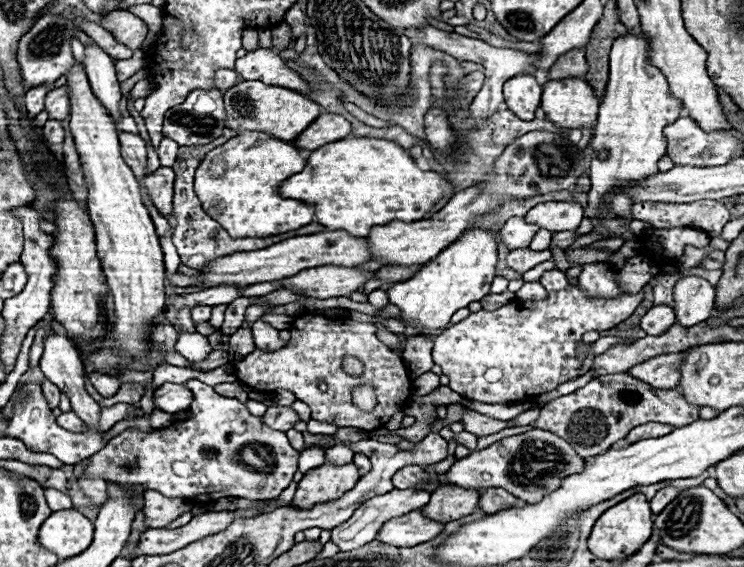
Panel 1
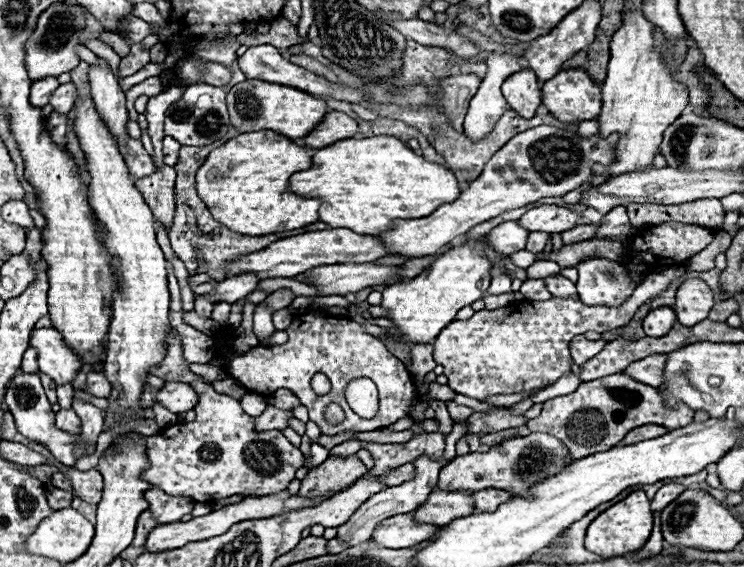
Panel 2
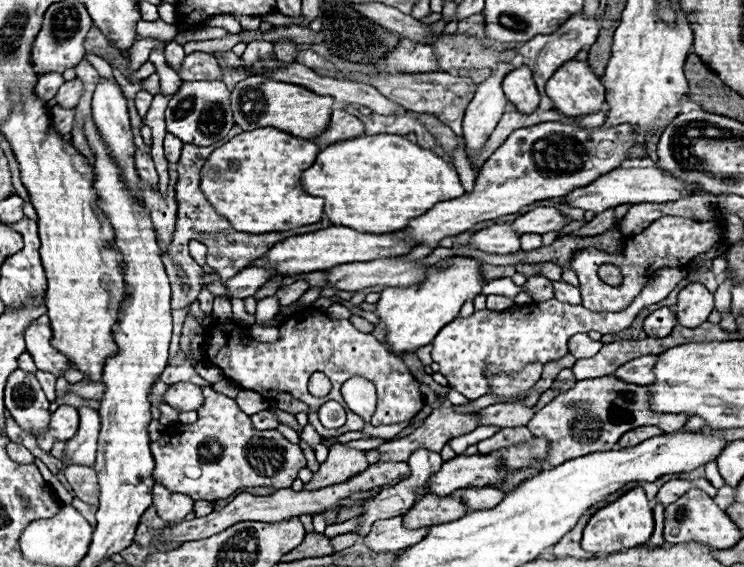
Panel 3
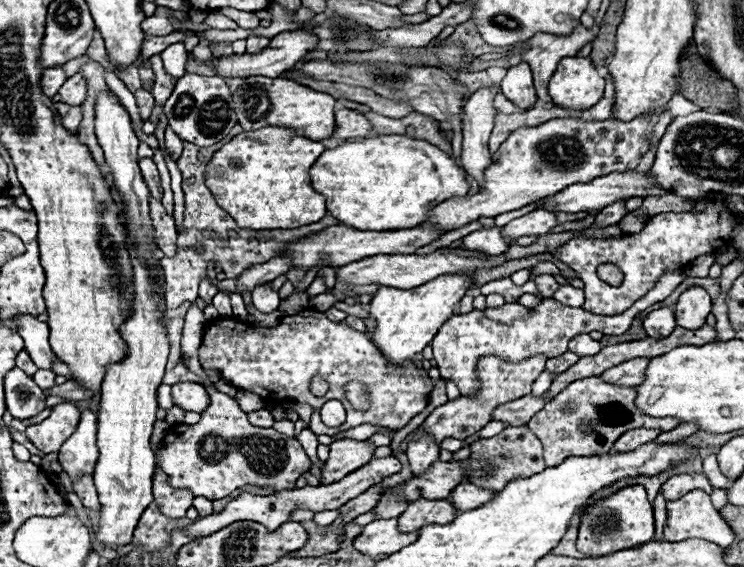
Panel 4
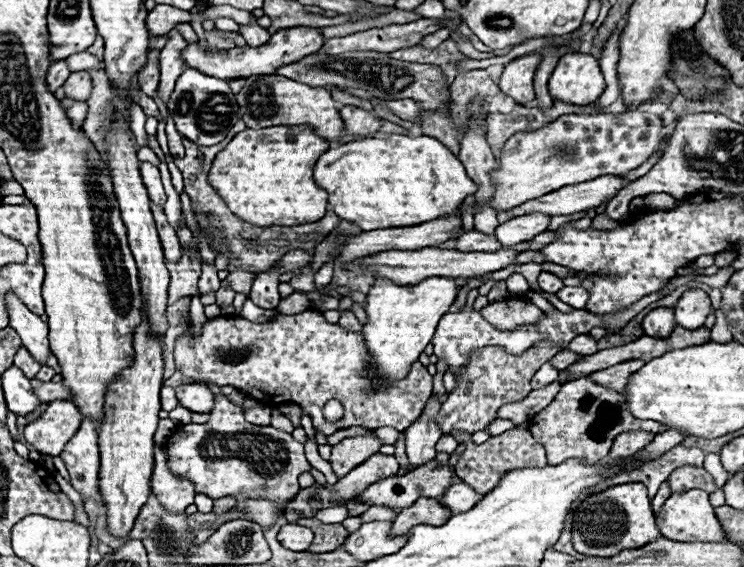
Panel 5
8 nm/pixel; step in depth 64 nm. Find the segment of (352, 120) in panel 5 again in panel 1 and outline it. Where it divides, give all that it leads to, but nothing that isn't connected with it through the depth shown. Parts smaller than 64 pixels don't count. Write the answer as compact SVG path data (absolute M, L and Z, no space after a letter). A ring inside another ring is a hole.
M320 114L308 130L298 134L290 144L298 150L316 150L328 142L342 140L350 134L350 122L338 114Z

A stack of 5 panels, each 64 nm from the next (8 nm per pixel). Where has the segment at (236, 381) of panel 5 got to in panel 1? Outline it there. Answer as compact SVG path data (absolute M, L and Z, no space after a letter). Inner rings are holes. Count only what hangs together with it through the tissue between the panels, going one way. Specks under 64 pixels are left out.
M304 314L292 322L290 346L276 352L254 350L234 366L236 376L246 386L260 392L274 392L280 388L290 390L296 398L304 400L312 408L314 420L332 422L338 418L338 428L350 426L360 430L374 430L384 426L392 414L400 412L410 396L410 378L402 358L376 338L376 330L378 328L372 322L356 322L348 318L342 318L340 322L328 320L320 314ZM346 354L358 356L362 360L362 376L354 378L342 370L342 358ZM320 382L328 384L328 392L318 390ZM362 384L370 384L376 392L376 406L372 412L362 412L352 402L354 388Z

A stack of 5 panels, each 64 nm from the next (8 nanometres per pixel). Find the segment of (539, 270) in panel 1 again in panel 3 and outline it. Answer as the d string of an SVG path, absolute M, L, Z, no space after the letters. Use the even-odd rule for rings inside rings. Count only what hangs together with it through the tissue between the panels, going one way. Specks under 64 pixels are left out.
M552 262L539 264L539 275L549 278L550 280L562 280L562 271L559 266Z

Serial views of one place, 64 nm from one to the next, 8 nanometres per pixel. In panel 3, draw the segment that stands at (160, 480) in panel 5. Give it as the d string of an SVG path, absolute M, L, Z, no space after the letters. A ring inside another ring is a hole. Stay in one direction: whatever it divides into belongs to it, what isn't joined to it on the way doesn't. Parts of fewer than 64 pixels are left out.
M154 484L152 488L152 504L156 506L156 512L166 522L180 522L186 518L186 514L192 512L194 500L184 494L172 494L164 486Z

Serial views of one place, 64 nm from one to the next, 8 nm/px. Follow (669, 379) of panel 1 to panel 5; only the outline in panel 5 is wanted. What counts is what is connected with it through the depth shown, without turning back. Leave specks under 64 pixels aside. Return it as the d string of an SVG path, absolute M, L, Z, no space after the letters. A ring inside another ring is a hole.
M628 360L616 366L610 366L606 370L590 374L594 382L600 382L600 386L612 386L612 390L624 390L630 382L630 376L636 374L646 362L644 360Z

